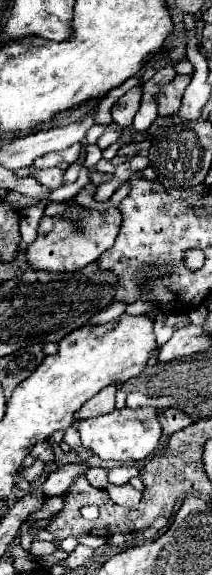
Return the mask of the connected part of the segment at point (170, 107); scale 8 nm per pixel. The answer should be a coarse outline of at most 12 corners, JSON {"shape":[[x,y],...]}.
{"shape":[[177,75],[157,95],[159,113],[177,113],[189,75]]}

